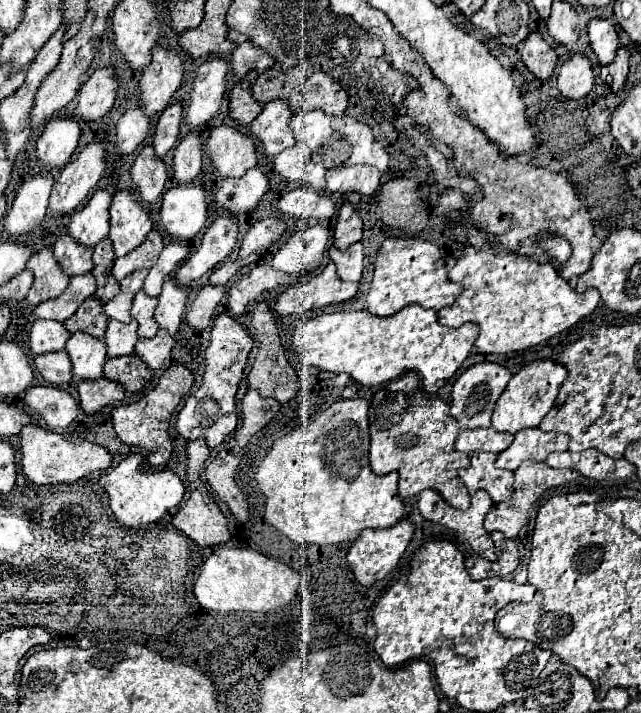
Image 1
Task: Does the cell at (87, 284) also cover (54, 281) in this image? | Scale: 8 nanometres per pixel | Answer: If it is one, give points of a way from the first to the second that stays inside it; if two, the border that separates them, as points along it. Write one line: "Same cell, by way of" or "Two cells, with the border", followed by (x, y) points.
Two cells, with the border (34, 309), (36, 309), (38, 304), (60, 296), (68, 287), (69, 277)

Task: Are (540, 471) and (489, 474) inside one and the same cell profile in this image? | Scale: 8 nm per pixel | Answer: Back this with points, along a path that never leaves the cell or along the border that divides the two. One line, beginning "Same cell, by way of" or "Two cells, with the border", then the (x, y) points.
Two cells, with the border (493, 503), (503, 502), (514, 493), (515, 476), (513, 471)

